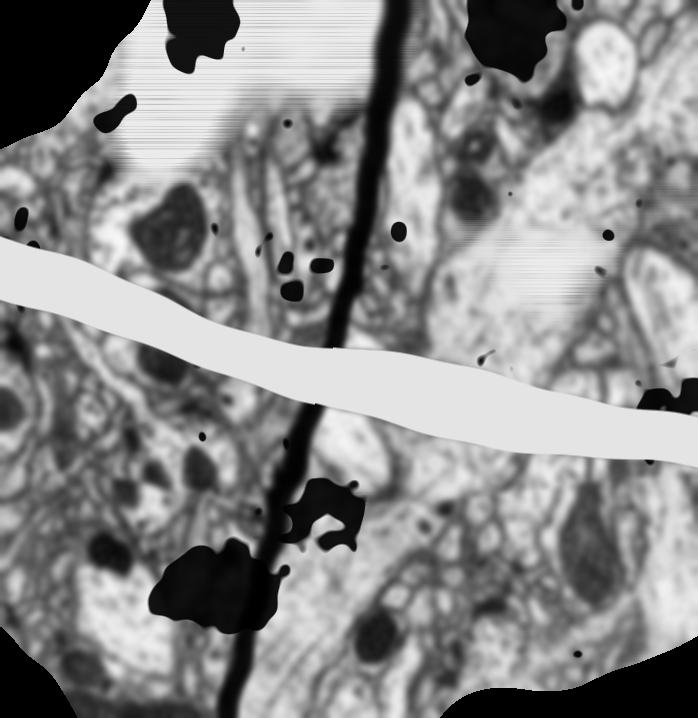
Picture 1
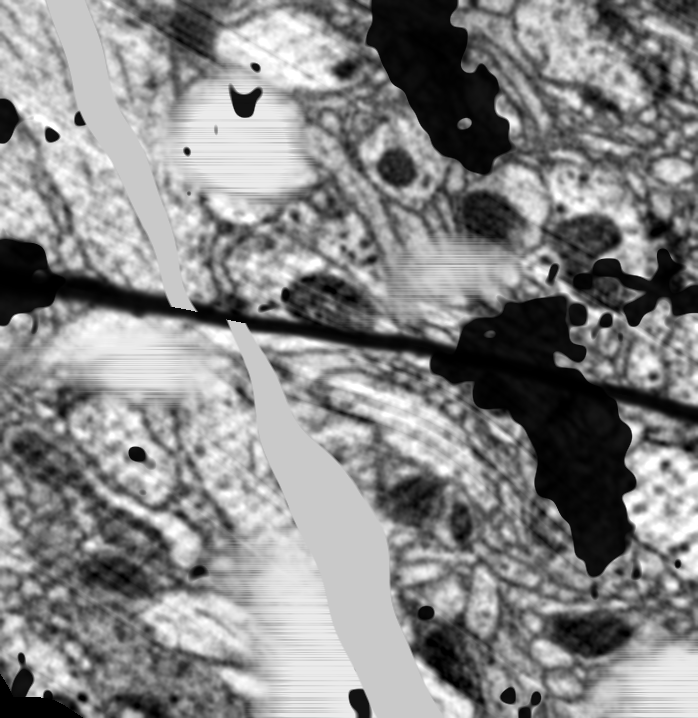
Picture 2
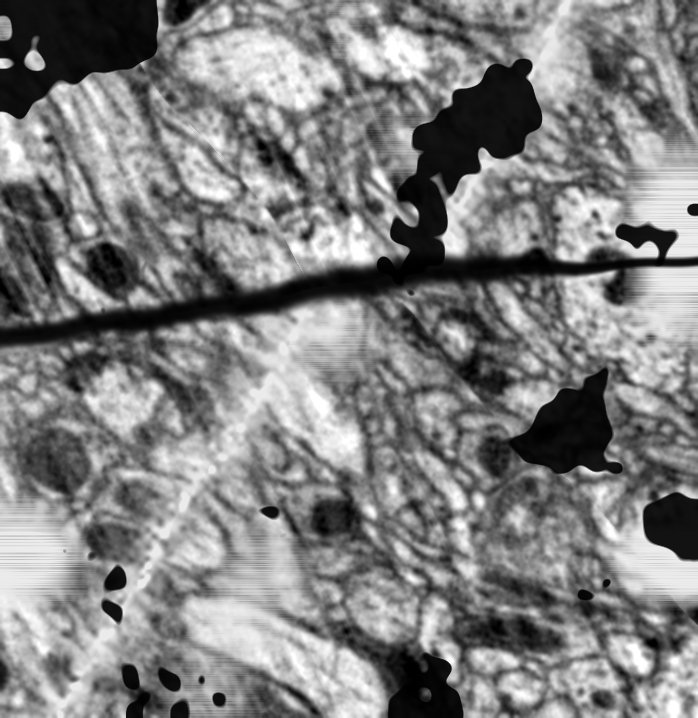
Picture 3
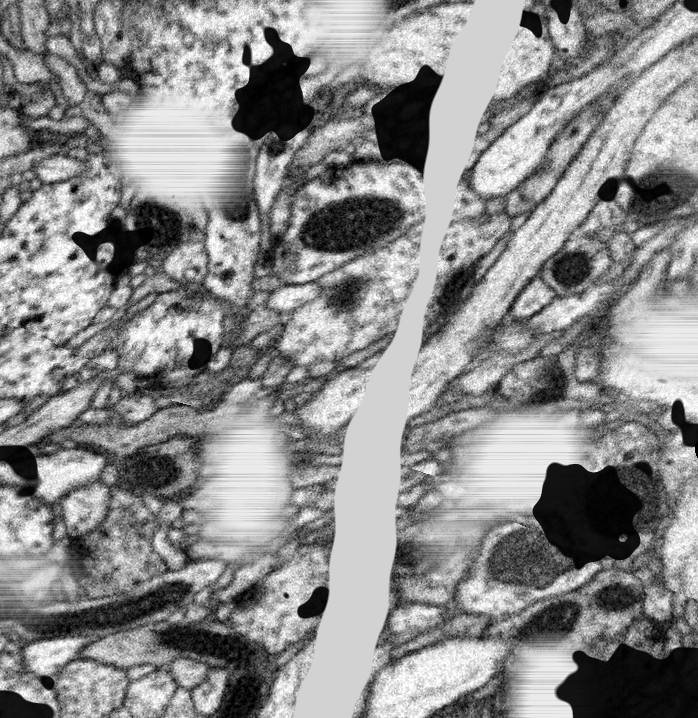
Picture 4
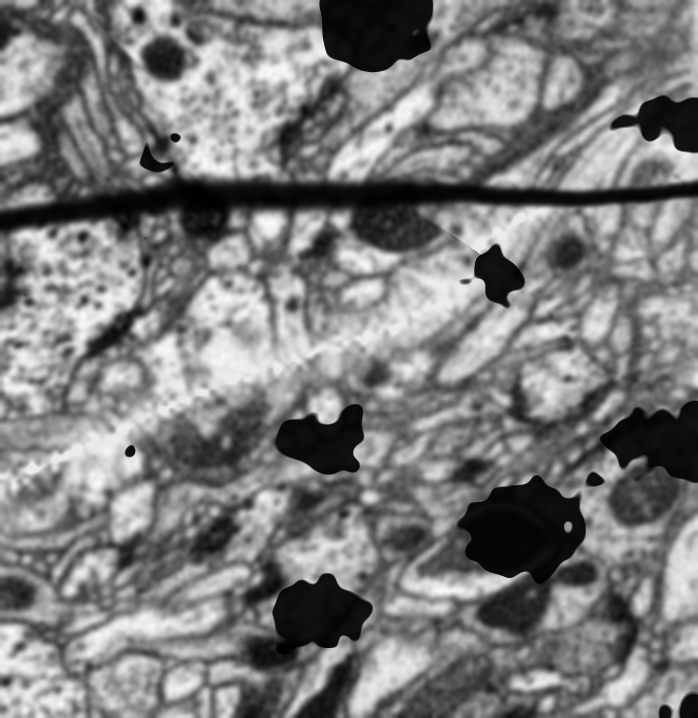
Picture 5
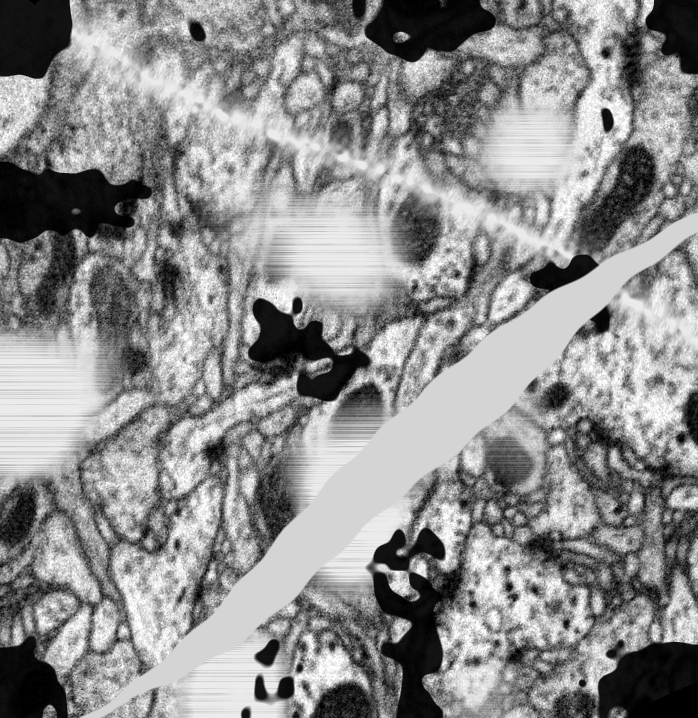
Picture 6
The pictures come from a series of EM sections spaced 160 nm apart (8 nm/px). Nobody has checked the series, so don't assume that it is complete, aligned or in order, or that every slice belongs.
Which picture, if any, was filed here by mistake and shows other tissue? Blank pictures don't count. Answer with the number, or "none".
none

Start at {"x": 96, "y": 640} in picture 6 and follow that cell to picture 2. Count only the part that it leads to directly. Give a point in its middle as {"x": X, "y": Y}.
{"x": 562, "y": 684}

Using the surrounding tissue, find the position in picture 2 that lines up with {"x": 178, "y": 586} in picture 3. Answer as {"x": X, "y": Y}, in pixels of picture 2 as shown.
{"x": 189, "y": 596}

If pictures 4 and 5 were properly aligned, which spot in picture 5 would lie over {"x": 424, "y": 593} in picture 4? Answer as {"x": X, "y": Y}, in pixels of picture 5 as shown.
{"x": 396, "y": 573}

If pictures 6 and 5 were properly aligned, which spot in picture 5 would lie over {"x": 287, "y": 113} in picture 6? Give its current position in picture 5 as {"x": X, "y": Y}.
{"x": 597, "y": 305}

